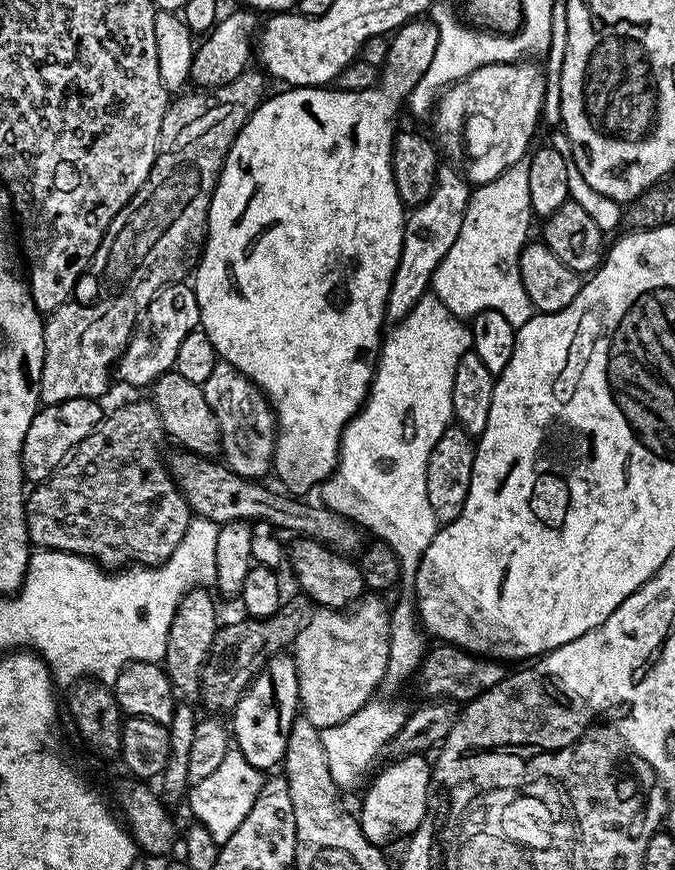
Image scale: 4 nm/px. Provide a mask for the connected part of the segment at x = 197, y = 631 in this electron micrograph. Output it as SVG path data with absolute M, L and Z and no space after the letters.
M204 590L185 592L180 603L177 604L176 613L170 622L168 641L166 642L166 650L162 661L168 677L173 682L175 691L188 702L195 701L200 695L202 669L208 664L206 663L208 651L211 650L212 643L216 644L218 640L216 637L218 627L216 604L206 593L200 591Z

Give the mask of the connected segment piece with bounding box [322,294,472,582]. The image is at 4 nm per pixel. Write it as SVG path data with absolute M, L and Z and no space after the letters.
M425 294L421 297L413 309L394 328L396 329L392 333L390 333L391 331L387 333L386 343L381 347L372 382L372 390L368 393L368 399L364 407L357 412L355 418L348 423L348 427L344 429L344 439L340 442L340 463L336 465L335 472L332 473L327 483L323 485L324 498L322 498L322 504L345 516L352 523L359 525L361 529L368 532L369 530L372 531L376 535L373 537L377 541L389 544L394 550L396 557L400 560L400 570L403 579L405 581L408 579L408 582L412 582L416 579L416 571L420 565L420 559L426 554L426 546L430 546L430 542L436 536L438 527L436 515L430 506L430 498L426 494L426 470L428 469L430 450L434 450L434 442L438 442L438 438L442 438L442 434L453 423L452 391L454 390L454 370L458 370L458 358L462 354L469 352L472 347L472 330L461 317L454 315L441 302L439 296L435 294Z

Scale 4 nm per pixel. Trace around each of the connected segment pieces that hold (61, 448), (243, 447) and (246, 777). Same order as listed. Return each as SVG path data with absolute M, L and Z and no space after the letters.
M74 398L57 404L43 405L37 411L36 417L30 422L30 430L26 430L20 455L20 460L24 463L24 475L29 481L47 480L76 451L76 447L100 425L100 421L106 415L105 409L100 409L100 403L99 399Z
M218 362L214 374L202 385L204 397L212 411L212 419L218 429L218 452L223 463L232 472L253 482L273 471L272 455L276 453L276 429L270 405L248 377L237 368Z
M230 748L213 774L189 787L186 797L188 796L190 810L199 823L207 826L216 844L226 843L244 818L249 815L265 784L265 779L265 773L247 762L239 749Z

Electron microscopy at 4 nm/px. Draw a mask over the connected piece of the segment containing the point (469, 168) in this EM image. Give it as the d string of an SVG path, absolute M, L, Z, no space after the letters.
M522 61L482 66L466 78L456 81L455 84L449 84L441 91L434 105L434 115L431 120L433 119L432 128L436 131L435 143L445 157L448 155L460 160L465 152L472 159L466 161L464 168L462 167L463 175L469 185L482 185L498 178L512 163L529 155L533 147L532 135L536 132L536 123L539 125L542 120L541 108L548 91L548 79L541 65L539 67L532 62Z

